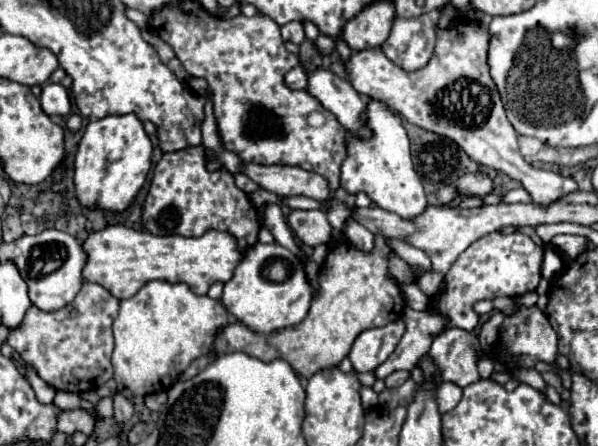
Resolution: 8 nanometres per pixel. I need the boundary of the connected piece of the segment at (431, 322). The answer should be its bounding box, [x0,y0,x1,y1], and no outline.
[374,307,448,379]

